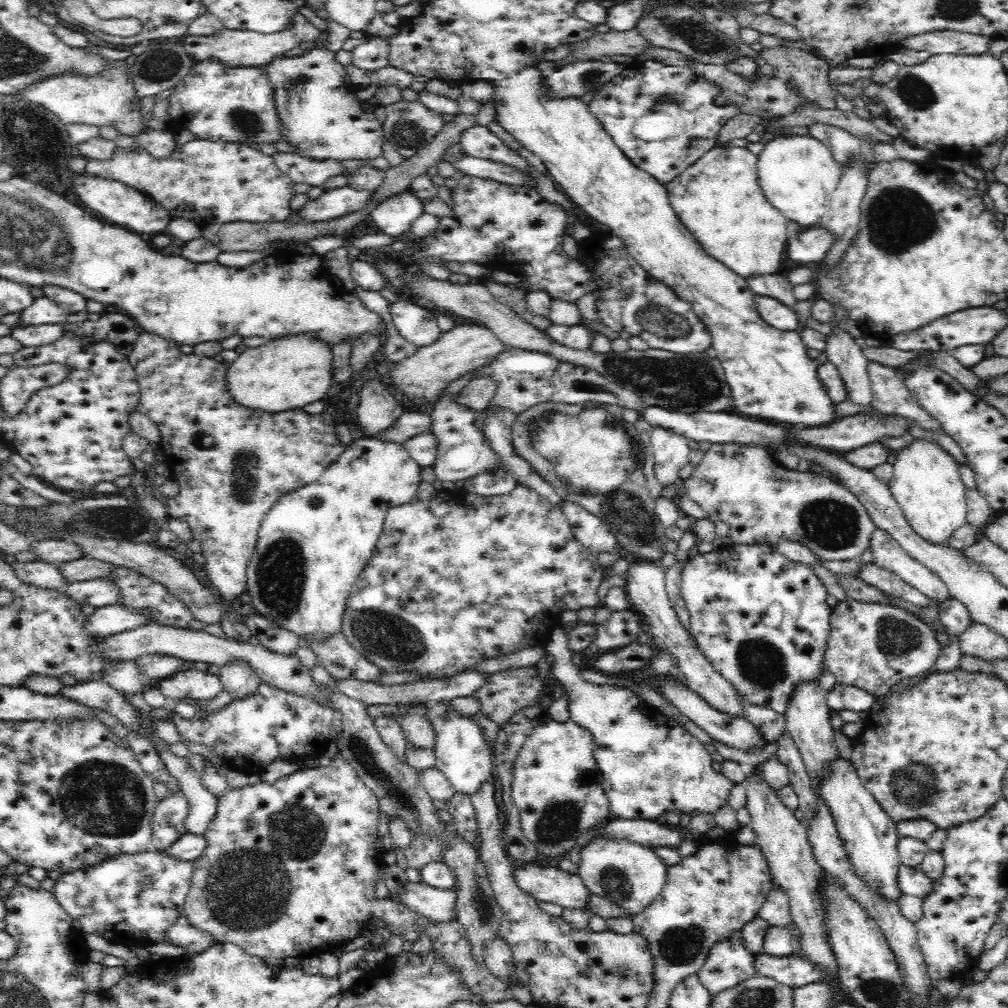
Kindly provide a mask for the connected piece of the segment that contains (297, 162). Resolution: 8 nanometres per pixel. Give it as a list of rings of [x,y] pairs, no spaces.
[[[280,152],[271,157],[280,171],[292,178],[292,182],[308,184],[310,187],[323,188],[329,178],[352,172],[337,160],[304,158],[298,153]]]

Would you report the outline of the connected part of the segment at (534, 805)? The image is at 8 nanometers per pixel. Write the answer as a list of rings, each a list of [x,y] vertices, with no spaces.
[[[570,719],[564,724],[548,720],[545,724],[537,725],[520,747],[513,766],[511,798],[518,807],[522,834],[542,856],[564,856],[572,850],[582,833],[602,825],[606,818],[613,818],[604,793],[602,775],[592,755],[592,739],[588,728],[581,728]]]

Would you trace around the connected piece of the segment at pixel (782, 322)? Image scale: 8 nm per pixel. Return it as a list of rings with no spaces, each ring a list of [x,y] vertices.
[[[754,295],[758,315],[769,325],[780,331],[797,330],[797,315],[778,299],[766,295]]]

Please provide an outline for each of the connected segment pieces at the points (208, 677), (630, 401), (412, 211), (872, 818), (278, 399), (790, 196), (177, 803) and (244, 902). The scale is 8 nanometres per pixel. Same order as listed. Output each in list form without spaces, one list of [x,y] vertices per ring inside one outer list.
[[[188,667],[169,678],[159,680],[156,686],[171,705],[179,703],[182,698],[199,702],[212,700],[223,690],[218,676]]]
[[[507,349],[488,363],[481,370],[476,370],[476,377],[492,377],[496,379],[496,394],[488,402],[485,411],[474,414],[474,424],[483,430],[487,414],[494,407],[502,407],[514,412],[518,416],[521,412],[538,404],[538,402],[566,402],[566,404],[583,404],[591,402],[593,405],[615,404],[621,408],[630,408],[639,412],[646,406],[635,392],[621,387],[599,372],[588,370],[581,366],[568,364],[544,352],[532,352],[524,349]]]
[[[404,191],[380,203],[370,218],[378,227],[378,232],[399,237],[411,230],[412,224],[426,212],[425,206],[415,195]]]
[[[838,758],[830,764],[821,782],[822,799],[830,807],[840,839],[844,841],[846,855],[866,885],[874,887],[878,895],[896,901],[902,895],[897,887],[898,867],[901,863],[897,851],[899,839],[896,823],[878,802],[867,792],[850,760]]]
[[[292,334],[282,336],[276,340],[264,341],[254,348],[247,347],[241,352],[235,361],[228,365],[226,384],[227,391],[236,404],[252,410],[262,412],[282,412],[292,408],[302,408],[310,402],[320,400],[332,384],[332,351],[323,340],[316,340],[311,336]]]
[[[803,135],[773,136],[757,156],[757,180],[766,199],[788,220],[798,223],[800,228],[817,226],[819,219],[829,210],[831,195],[836,191],[843,174],[841,166],[834,160],[827,145],[817,138]]]
[[[181,790],[174,794],[170,792],[164,800],[157,802],[151,822],[150,849],[161,852],[187,833],[185,818],[188,807],[188,800]]]
[[[340,752],[332,760],[332,764],[327,767],[306,768],[300,767],[288,776],[283,776],[270,784],[269,782],[257,782],[253,786],[246,786],[240,789],[230,789],[222,797],[218,798],[218,807],[216,814],[209,822],[205,838],[206,848],[204,852],[193,860],[193,875],[191,878],[191,887],[188,891],[185,904],[183,906],[182,914],[188,918],[188,923],[192,923],[195,928],[206,932],[212,936],[217,943],[232,943],[239,946],[244,952],[250,956],[257,956],[258,958],[277,962],[283,958],[308,958],[309,956],[321,955],[324,953],[334,953],[340,946],[346,945],[353,941],[363,926],[367,924],[365,921],[370,914],[376,918],[382,918],[385,925],[384,928],[392,934],[401,935],[404,941],[418,941],[422,934],[428,934],[429,941],[432,943],[432,951],[436,958],[440,957],[442,961],[450,963],[460,979],[464,981],[464,985],[476,993],[481,998],[483,1003],[500,1002],[510,998],[508,986],[499,978],[496,978],[489,970],[484,962],[475,962],[471,957],[471,946],[468,941],[468,931],[462,926],[456,918],[450,922],[432,922],[424,916],[420,916],[412,912],[406,905],[399,904],[389,897],[378,899],[376,897],[376,869],[382,862],[383,853],[376,849],[376,834],[378,834],[378,820],[380,820],[380,812],[378,799],[376,796],[364,785],[363,781],[359,779],[358,773],[347,763]]]

